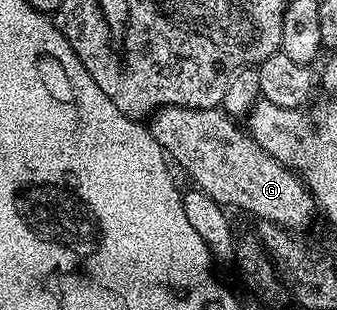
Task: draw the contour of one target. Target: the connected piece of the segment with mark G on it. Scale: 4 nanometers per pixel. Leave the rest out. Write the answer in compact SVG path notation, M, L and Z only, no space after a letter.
M159 107L157 111L154 112L152 118L149 120L148 126L152 137L158 144L162 147L163 152L171 160L174 159L178 162L178 167L191 179L193 186L199 191L208 193L208 197L212 197L218 203L221 203L223 208L231 209L230 207L239 207L242 211L247 211L250 215L255 215L255 220L261 221L263 223L274 223L278 227L283 227L286 231L292 231L295 233L305 232L305 227L309 225L314 219L314 211L316 215L316 204L314 202L314 196L310 194L309 189L306 188L305 183L298 178L294 172L289 171L284 165L280 165L280 161L276 161L276 157L272 157L264 149L260 149L260 145L256 145L256 141L250 135L249 130L237 127L235 120L231 116L227 115L225 111L219 109L218 107L213 107L212 109L188 109L187 107Z

